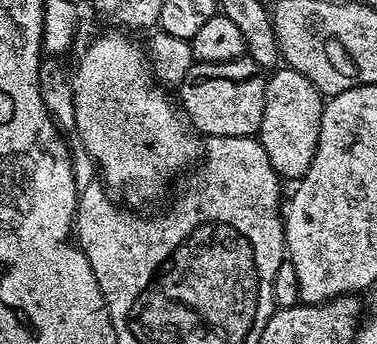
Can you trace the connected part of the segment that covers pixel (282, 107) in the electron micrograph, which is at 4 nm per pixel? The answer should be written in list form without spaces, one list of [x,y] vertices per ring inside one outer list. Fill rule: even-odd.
[[[277,68],[266,77],[259,140],[267,152],[267,160],[271,160],[271,168],[275,168],[282,180],[299,180],[307,168],[311,168],[319,144],[319,124],[324,107],[323,96],[307,76],[288,68]]]

